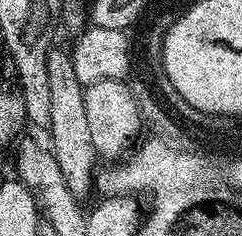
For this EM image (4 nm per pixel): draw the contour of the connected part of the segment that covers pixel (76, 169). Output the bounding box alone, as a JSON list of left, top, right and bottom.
[45,47,97,199]

